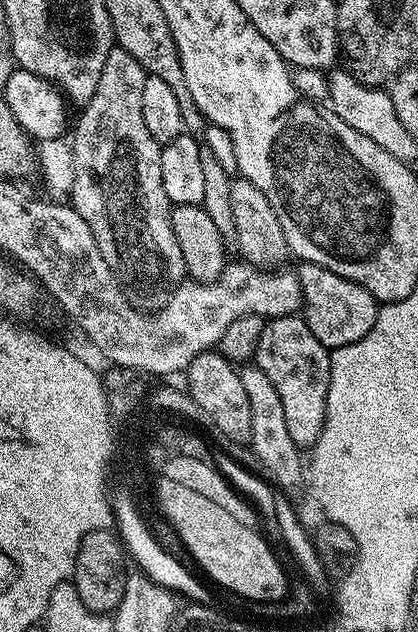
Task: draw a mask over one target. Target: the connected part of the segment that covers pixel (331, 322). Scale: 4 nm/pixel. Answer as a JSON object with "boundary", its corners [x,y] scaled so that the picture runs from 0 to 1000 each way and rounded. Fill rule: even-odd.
{"boundary":[[[746,416],[713,418],[711,440],[720,462],[720,498],[734,506],[739,521],[768,546],[787,552],[823,549],[864,540],[892,521],[907,500],[909,481],[864,451],[816,438],[775,422]]]}

